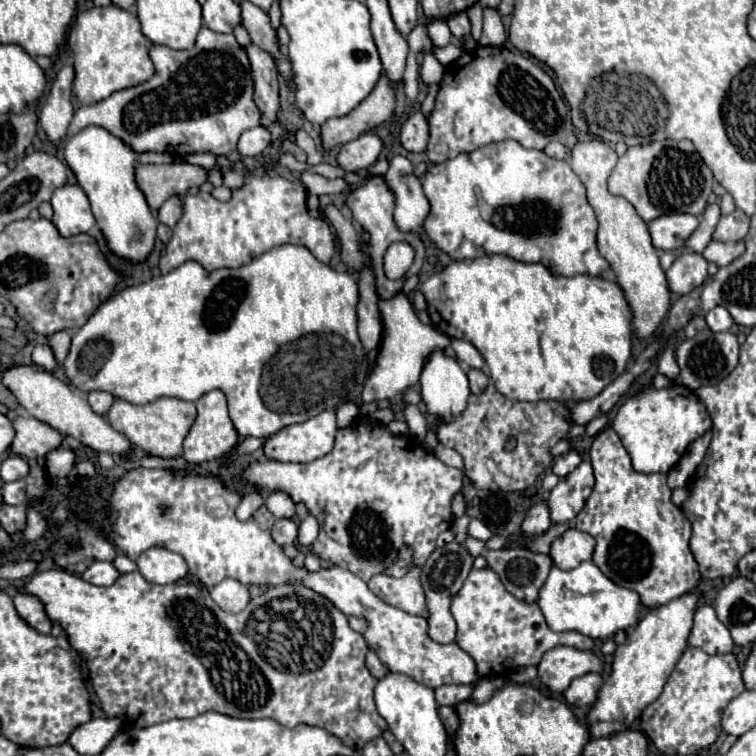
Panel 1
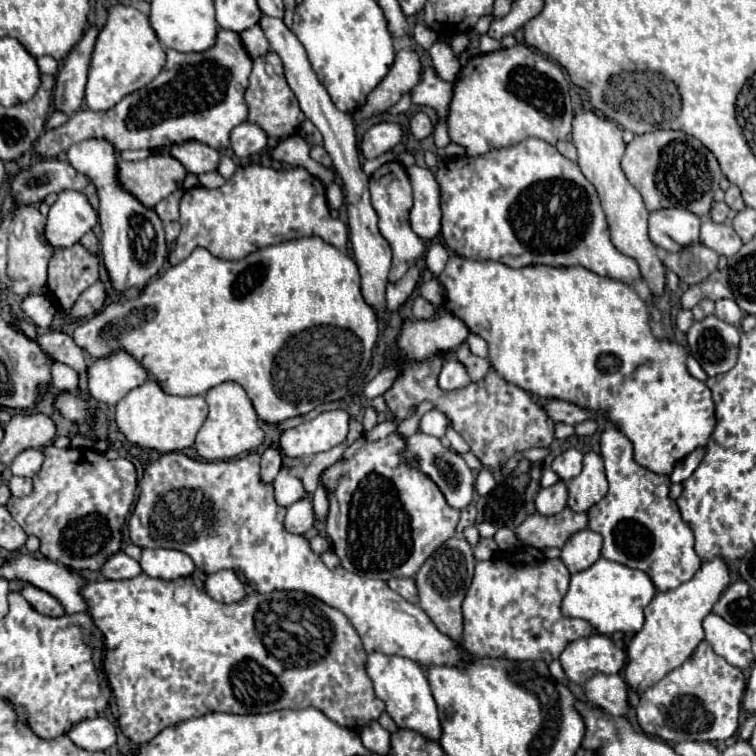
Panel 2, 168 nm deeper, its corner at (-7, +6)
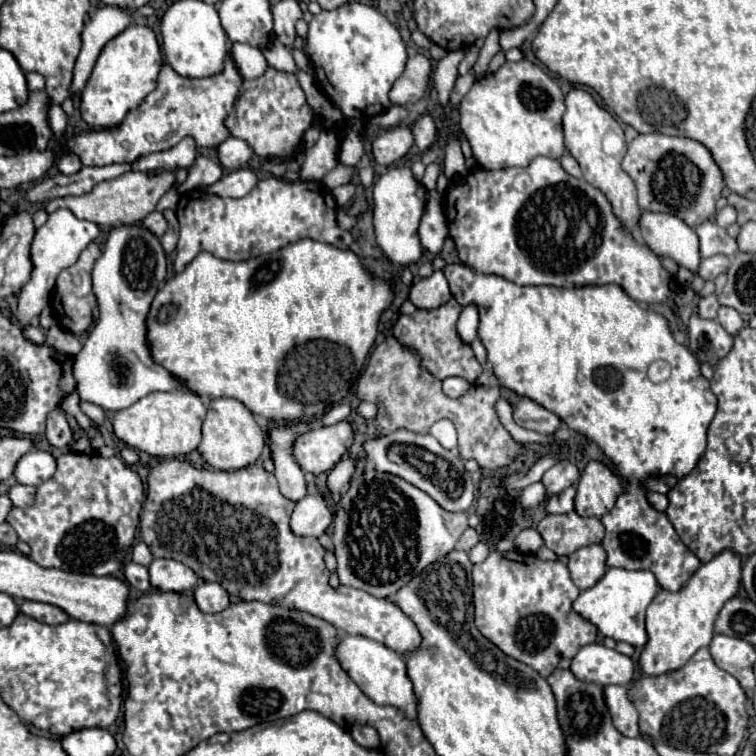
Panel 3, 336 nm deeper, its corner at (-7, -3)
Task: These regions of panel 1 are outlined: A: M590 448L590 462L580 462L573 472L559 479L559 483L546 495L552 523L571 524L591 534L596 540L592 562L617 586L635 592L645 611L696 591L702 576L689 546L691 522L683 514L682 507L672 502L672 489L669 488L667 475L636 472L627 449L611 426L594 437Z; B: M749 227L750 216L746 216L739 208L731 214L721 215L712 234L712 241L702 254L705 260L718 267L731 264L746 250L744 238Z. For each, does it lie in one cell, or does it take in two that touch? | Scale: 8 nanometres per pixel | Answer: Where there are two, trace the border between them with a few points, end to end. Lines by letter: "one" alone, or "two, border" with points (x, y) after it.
A: two, border (590, 462), (595, 481), (591, 492), (582, 508), (576, 514), (572, 525)
B: two, border (743, 240), (727, 241), (712, 241)

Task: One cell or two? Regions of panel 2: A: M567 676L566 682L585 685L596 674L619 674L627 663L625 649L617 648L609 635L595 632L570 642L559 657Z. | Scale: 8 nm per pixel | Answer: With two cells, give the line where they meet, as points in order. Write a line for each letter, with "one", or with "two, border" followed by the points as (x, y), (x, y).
A: one

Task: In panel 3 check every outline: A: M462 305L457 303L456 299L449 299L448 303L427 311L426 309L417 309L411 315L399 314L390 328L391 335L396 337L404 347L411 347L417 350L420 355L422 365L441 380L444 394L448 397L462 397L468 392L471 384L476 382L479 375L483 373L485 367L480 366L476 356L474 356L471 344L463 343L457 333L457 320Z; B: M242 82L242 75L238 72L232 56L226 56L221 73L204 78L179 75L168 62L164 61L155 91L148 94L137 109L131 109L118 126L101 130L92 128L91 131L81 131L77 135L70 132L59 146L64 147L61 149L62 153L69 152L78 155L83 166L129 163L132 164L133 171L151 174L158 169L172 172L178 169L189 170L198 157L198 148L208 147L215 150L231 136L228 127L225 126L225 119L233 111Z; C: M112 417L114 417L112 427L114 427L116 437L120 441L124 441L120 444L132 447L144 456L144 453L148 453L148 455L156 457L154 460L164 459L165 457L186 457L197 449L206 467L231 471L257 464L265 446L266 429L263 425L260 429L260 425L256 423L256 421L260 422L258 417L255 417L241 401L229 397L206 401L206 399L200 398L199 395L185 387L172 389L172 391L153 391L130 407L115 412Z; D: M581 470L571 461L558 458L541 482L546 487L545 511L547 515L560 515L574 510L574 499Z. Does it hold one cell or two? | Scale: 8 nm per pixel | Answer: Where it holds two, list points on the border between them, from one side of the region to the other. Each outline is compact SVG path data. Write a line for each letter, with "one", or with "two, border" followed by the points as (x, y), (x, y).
A: two, border (441, 380), (447, 376), (457, 375), (471, 383)
B: two, border (197, 148), (192, 139), (185, 136), (167, 149), (140, 156), (132, 164)
C: two, border (207, 401), (206, 414), (201, 425), (201, 439), (197, 448)
D: two, border (574, 486), (566, 487), (556, 494), (547, 496)

